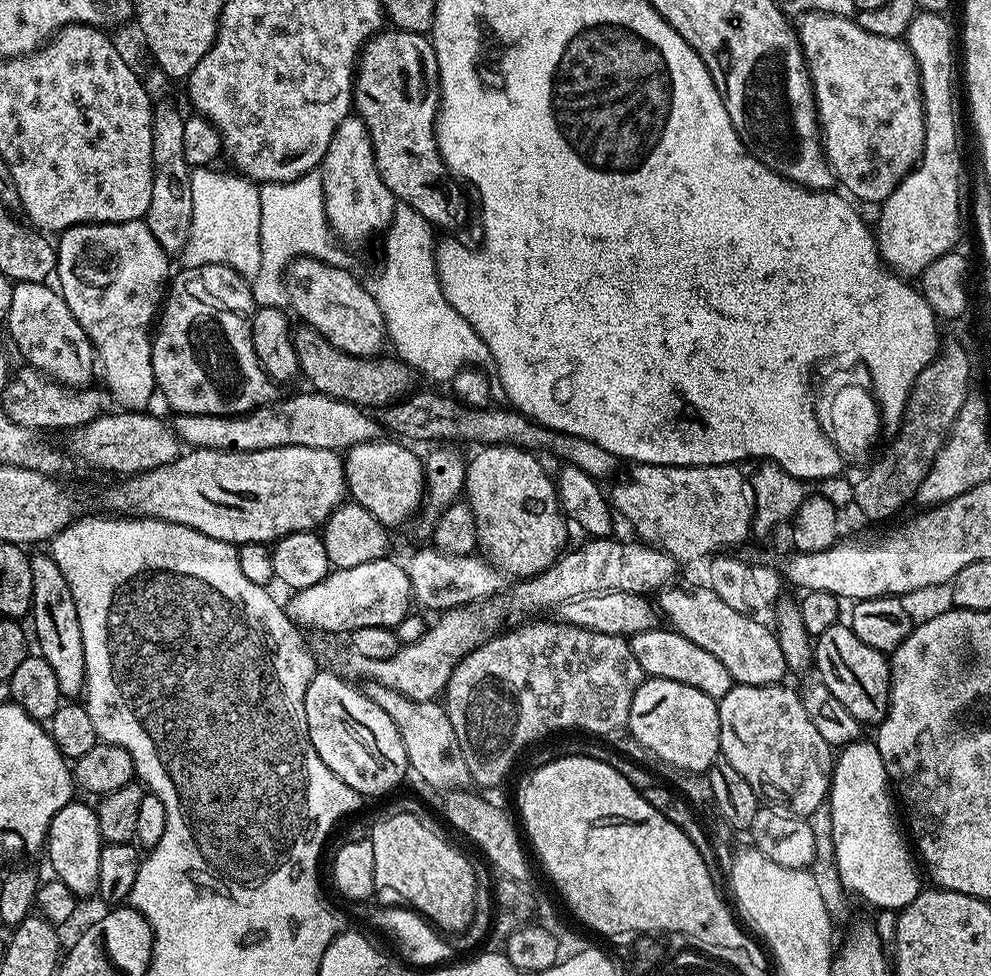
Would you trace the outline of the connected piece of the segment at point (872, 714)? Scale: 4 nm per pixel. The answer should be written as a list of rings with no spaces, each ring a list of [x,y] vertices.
[[[837,622],[830,626],[822,635],[814,640],[814,668],[820,671],[819,683],[825,684],[850,710],[854,719],[859,720],[861,725],[878,726],[888,717],[888,701],[892,691],[892,674],[890,660],[885,653],[874,650],[874,646],[866,646],[858,634],[844,622]]]

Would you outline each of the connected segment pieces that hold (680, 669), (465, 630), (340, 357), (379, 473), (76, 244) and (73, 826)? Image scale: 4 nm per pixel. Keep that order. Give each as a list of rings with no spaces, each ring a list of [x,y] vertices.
[[[657,626],[642,634],[634,634],[630,638],[634,658],[638,658],[638,666],[642,666],[645,677],[653,680],[673,680],[686,686],[694,686],[694,690],[702,690],[712,700],[719,700],[732,689],[732,675],[710,654],[710,650],[702,650],[702,646],[690,642],[682,633],[668,626]]]
[[[595,537],[586,542],[588,543],[572,552],[571,550],[567,551],[547,571],[515,581],[513,583],[515,585],[510,592],[502,590],[484,600],[475,600],[462,606],[448,608],[436,618],[435,623],[432,622],[431,626],[427,627],[425,634],[418,641],[399,647],[396,653],[388,659],[366,659],[361,661],[361,671],[364,672],[368,668],[372,668],[372,672],[366,675],[367,679],[380,681],[383,685],[406,693],[412,699],[418,701],[436,700],[448,687],[450,674],[453,673],[453,670],[444,670],[444,668],[448,668],[450,660],[454,660],[454,656],[460,660],[462,657],[468,656],[478,646],[491,640],[492,637],[502,632],[506,627],[518,626],[531,619],[532,614],[550,609],[553,611],[571,600],[576,600],[578,597],[593,596],[595,593],[626,592],[647,596],[657,593],[672,582],[670,580],[676,568],[678,568],[678,562],[671,555],[653,545],[637,541],[634,541],[635,543],[618,542],[613,537]]]
[[[307,326],[301,327],[295,333],[296,353],[300,363],[303,379],[308,379],[315,391],[323,396],[332,396],[336,400],[351,400],[358,402],[365,410],[383,410],[390,404],[397,403],[413,391],[412,379],[414,373],[408,364],[395,358],[380,360],[346,354],[338,350],[322,334]]]
[[[379,439],[347,449],[343,457],[344,482],[347,495],[355,503],[370,510],[370,514],[374,514],[380,524],[393,526],[392,524],[410,519],[415,514],[420,499],[426,496],[424,460],[416,457],[408,449],[411,447],[407,443],[384,443],[383,439]]]
[[[143,219],[121,224],[79,224],[64,229],[58,240],[55,270],[55,275],[60,276],[58,291],[92,343],[99,371],[100,368],[104,371],[109,394],[124,410],[147,409],[152,395],[155,397],[158,392],[152,365],[152,337],[170,284],[168,260],[169,253],[158,244],[158,238],[150,234]]]
[[[73,802],[62,806],[48,827],[46,849],[52,863],[55,879],[62,881],[77,898],[97,895],[100,886],[100,849],[102,841],[98,830],[96,808]]]

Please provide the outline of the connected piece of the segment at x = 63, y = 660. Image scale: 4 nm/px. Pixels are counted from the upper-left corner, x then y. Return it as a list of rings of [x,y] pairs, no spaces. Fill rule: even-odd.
[[[33,555],[30,559],[30,578],[34,578],[34,594],[30,621],[36,627],[34,640],[40,643],[39,655],[50,662],[50,670],[54,670],[54,678],[58,678],[58,690],[61,697],[76,698],[85,691],[84,682],[84,647],[82,646],[82,630],[78,622],[78,610],[74,606],[74,594],[51,555]]]

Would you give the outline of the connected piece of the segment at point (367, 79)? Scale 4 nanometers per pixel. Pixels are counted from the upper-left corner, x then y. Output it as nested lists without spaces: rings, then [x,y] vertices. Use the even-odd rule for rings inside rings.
[[[381,30],[364,45],[356,65],[354,73],[354,112],[360,117],[361,122],[366,126],[366,130],[372,139],[372,149],[376,155],[376,165],[378,166],[378,174],[382,178],[382,182],[386,182],[386,186],[401,204],[408,204],[418,214],[422,214],[422,218],[426,218],[429,224],[440,228],[460,228],[464,224],[464,219],[468,216],[468,204],[464,201],[464,192],[459,188],[461,185],[455,179],[450,178],[447,164],[440,156],[440,147],[436,145],[436,114],[440,103],[440,71],[438,70],[438,62],[436,55],[432,49],[431,39],[427,35],[418,32],[402,32],[399,30]]]

